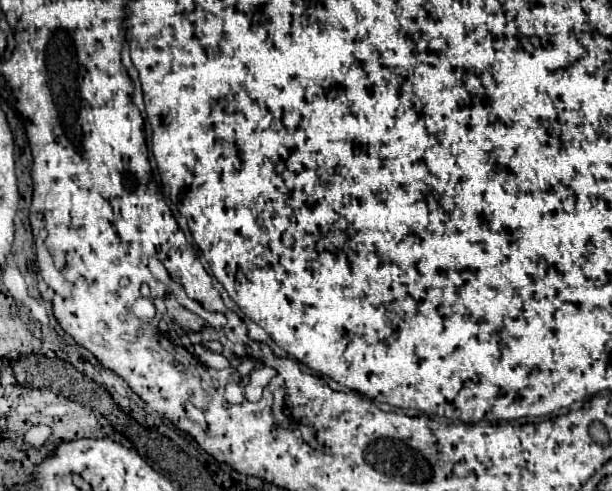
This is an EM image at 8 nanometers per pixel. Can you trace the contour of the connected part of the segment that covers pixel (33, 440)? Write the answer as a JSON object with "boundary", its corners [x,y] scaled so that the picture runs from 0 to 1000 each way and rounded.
{"boundary":[[[54,866],[41,882],[41,898],[51,902],[51,906],[57,906],[57,910],[67,910],[77,898],[80,886],[83,886],[83,870],[80,866]]]}

